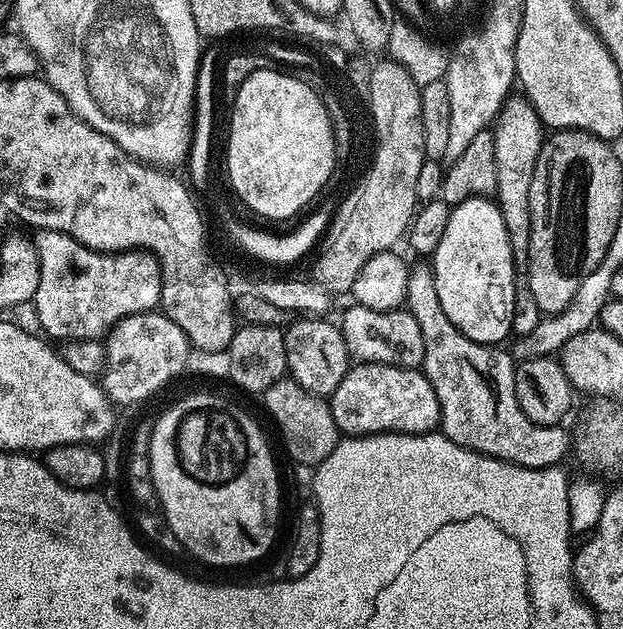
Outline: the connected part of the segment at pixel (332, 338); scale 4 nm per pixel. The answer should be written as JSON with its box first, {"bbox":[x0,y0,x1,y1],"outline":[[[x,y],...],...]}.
{"bbox":[284,318,351,398],"outline":[[[297,318],[284,329],[288,375],[299,382],[303,390],[311,390],[311,394],[326,398],[332,396],[335,386],[343,382],[351,367],[351,357],[340,327],[327,321],[325,318]]]}

